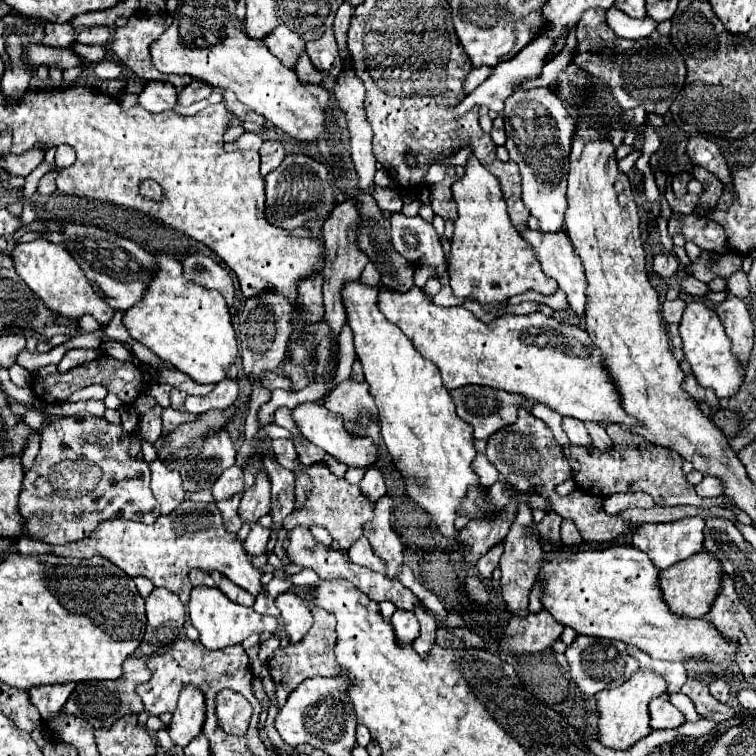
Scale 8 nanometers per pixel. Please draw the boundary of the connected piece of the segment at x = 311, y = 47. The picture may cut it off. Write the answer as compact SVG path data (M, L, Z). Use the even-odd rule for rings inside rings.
M329 28L319 40L307 42L307 56L311 60L311 64L315 66L315 70L329 74L333 78L337 78L341 74L341 58L337 54L337 42L335 42L335 34L333 28Z

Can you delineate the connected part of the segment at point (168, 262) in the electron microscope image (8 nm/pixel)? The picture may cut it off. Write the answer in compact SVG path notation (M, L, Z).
M155 254L157 274L147 284L141 302L123 314L123 324L133 340L153 350L201 384L217 384L237 360L237 340L231 314L221 294L183 278L183 266L169 254Z

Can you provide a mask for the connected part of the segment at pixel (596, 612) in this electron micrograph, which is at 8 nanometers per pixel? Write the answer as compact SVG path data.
M633 546L547 554L537 574L537 584L543 588L539 600L559 624L573 628L577 634L633 644L651 658L669 662L703 658L719 668L733 664L735 644L721 638L705 618L691 620L671 614L661 598L657 576L659 570L649 562L649 556Z

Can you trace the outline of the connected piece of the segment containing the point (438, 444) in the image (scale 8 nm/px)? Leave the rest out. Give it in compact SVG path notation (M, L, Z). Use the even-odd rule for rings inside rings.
M361 280L345 282L341 298L347 324L353 330L357 358L363 364L365 382L379 408L381 436L387 452L401 470L409 496L433 516L443 536L455 538L455 510L465 498L469 484L479 484L477 474L471 470L475 458L471 426L457 416L437 366L425 360L399 326L381 314L377 308L377 286L367 286Z

